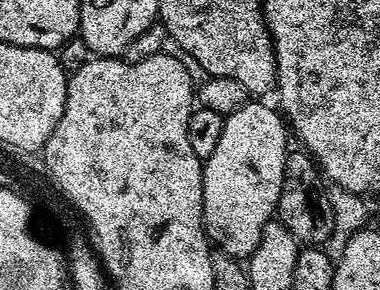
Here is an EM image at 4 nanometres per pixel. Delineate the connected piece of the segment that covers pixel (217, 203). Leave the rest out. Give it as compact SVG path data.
M247 101L235 109L235 113L225 116L219 146L209 159L204 160L205 233L233 259L245 261L251 253L255 253L263 237L263 225L271 222L277 214L279 193L283 189L285 157L291 147L288 138L287 123L280 110L272 111L265 101Z

